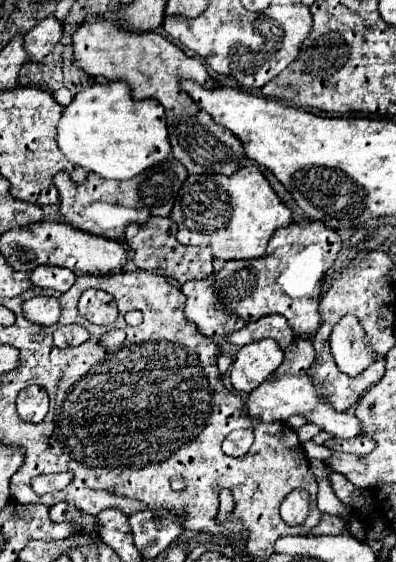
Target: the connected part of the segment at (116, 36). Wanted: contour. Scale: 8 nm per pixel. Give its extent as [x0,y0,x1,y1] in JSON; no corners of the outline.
[72,17,248,175]

